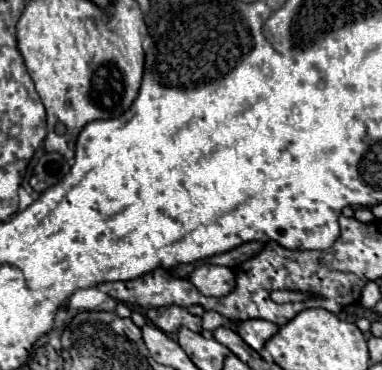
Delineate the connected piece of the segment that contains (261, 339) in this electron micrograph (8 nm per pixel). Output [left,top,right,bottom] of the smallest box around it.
[238,318,278,352]

